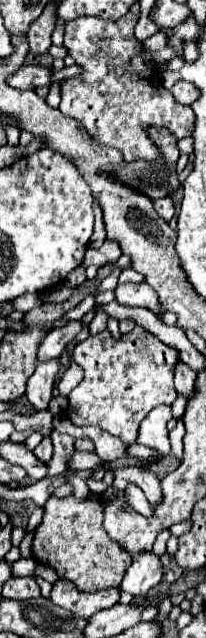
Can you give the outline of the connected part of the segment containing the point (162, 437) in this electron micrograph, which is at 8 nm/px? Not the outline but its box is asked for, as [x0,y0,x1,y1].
[137,408,171,454]

